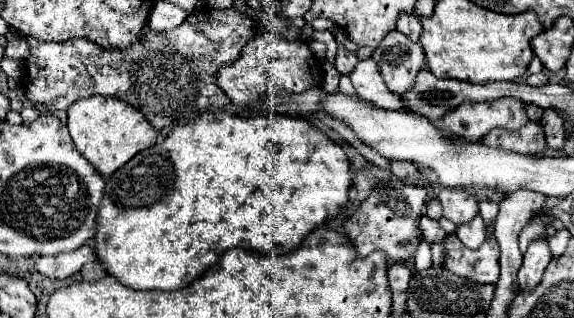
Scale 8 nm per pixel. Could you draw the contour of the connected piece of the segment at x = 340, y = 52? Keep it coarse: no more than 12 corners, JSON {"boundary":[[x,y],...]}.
{"boundary":[[337,49],[335,67],[347,75],[353,71],[357,57],[355,53]]}

